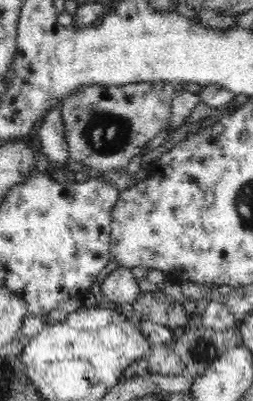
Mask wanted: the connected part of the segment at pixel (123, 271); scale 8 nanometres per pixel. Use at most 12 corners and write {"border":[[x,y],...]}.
{"border":[[118,266],[101,284],[102,294],[132,305],[141,293],[131,269]]}

